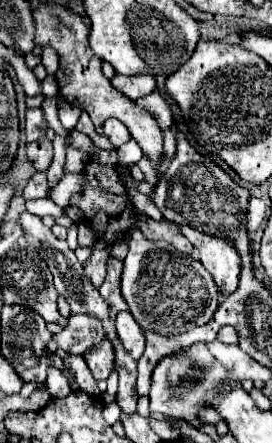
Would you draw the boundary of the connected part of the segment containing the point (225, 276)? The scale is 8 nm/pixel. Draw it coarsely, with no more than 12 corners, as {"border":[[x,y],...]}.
{"border":[[180,230],[200,252],[220,294],[230,296],[240,258],[226,240]]}

